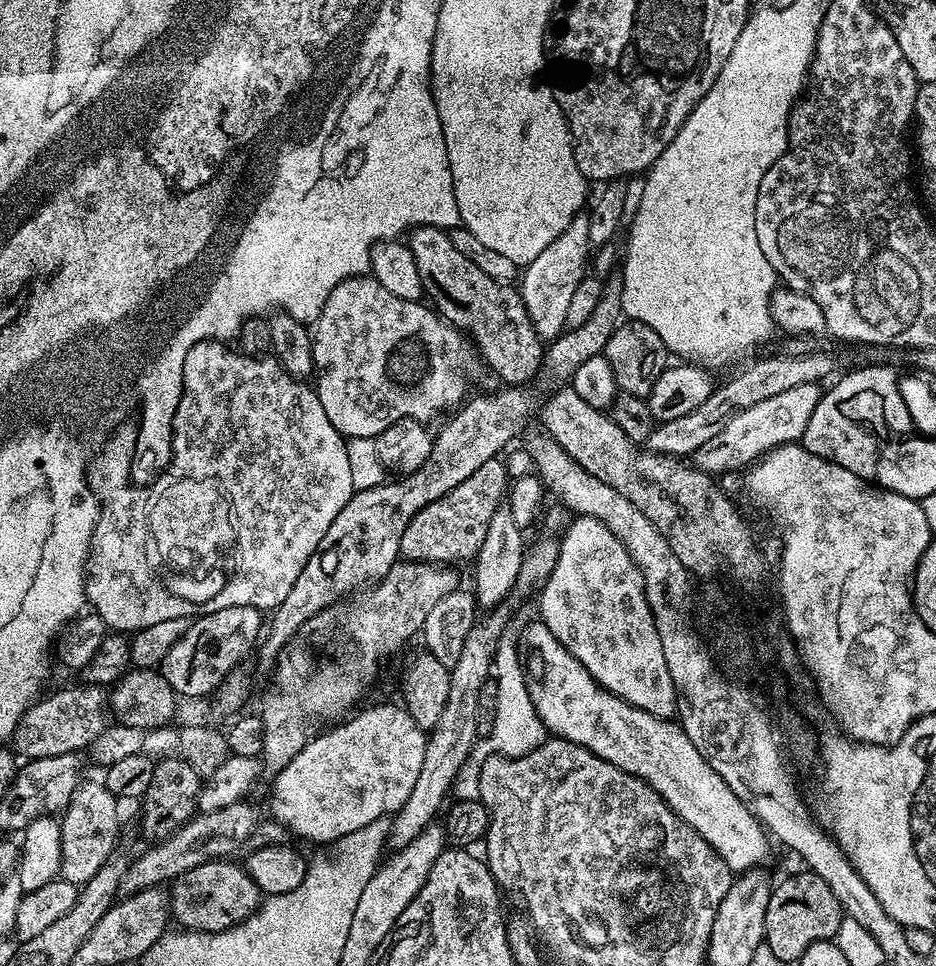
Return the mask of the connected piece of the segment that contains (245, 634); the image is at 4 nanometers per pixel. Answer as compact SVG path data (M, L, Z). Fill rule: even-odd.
M230 606L226 610L207 612L205 616L195 617L184 637L174 642L174 646L170 646L158 669L166 678L166 682L170 682L177 697L211 697L220 685L237 671L236 664L242 663L251 652L253 655L266 624L265 617L263 620L260 616L263 616L261 609Z

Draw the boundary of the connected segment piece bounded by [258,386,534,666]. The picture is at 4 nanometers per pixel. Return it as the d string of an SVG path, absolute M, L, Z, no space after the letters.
M504 386L501 389L497 396L474 397L475 395L473 395L467 403L455 409L447 417L449 420L441 426L440 433L435 433L429 457L418 470L414 470L408 475L401 475L399 478L389 479L372 489L353 491L350 502L346 502L346 506L342 506L342 510L338 510L338 518L334 518L334 522L330 522L330 530L326 530L322 542L318 542L318 550L306 562L302 574L298 574L298 582L294 582L290 594L286 594L284 601L271 613L272 620L270 616L266 635L258 648L258 656L260 652L262 663L268 664L268 666L275 665L276 660L280 657L280 651L288 645L288 641L300 631L301 626L311 616L318 614L323 608L331 608L337 602L351 597L353 595L351 592L355 588L360 588L363 584L371 585L386 575L392 569L393 564L401 559L402 534L406 534L414 514L418 514L423 508L430 506L430 502L434 502L450 490L454 490L454 486L466 482L466 478L470 478L470 474L474 474L474 470L478 470L478 466L482 466L482 462L497 459L512 444L510 442L515 438L516 431L527 422L531 412L533 415L534 404L532 408L532 396L527 392L529 390L527 387Z

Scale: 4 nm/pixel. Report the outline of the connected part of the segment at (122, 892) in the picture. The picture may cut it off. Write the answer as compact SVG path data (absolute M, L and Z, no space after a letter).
M248 802L228 805L216 812L200 812L177 829L168 839L145 847L145 852L137 860L133 859L129 863L120 883L119 895L121 897L132 896L135 892L163 885L165 883L163 880L175 881L176 877L182 875L183 872L197 868L205 860L209 860L211 849L206 843L214 835L247 836L249 831L262 819L262 813L254 805L246 803Z

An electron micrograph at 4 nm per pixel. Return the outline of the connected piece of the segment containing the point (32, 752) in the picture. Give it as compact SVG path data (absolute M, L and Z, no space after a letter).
M77 683L77 688L64 688L53 696L37 699L22 714L10 741L17 757L25 761L54 758L58 754L80 754L89 749L110 724L110 696L99 684Z

